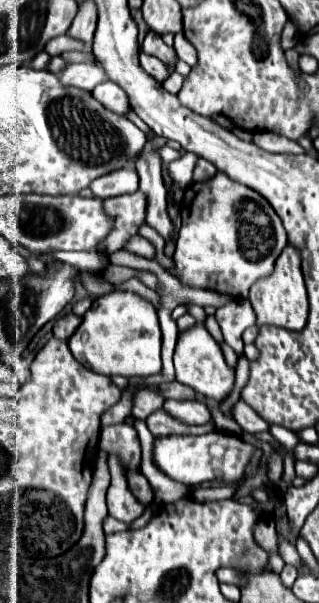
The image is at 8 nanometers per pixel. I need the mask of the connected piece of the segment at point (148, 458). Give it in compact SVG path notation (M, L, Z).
M134 420L134 428L138 430L140 436L140 444L142 444L142 466L140 472L148 478L152 490L154 490L154 498L160 504L168 504L168 502L176 502L184 496L188 496L188 486L184 486L182 482L176 482L172 478L168 478L156 464L152 458L154 452L154 436L150 434L148 426L144 420Z

